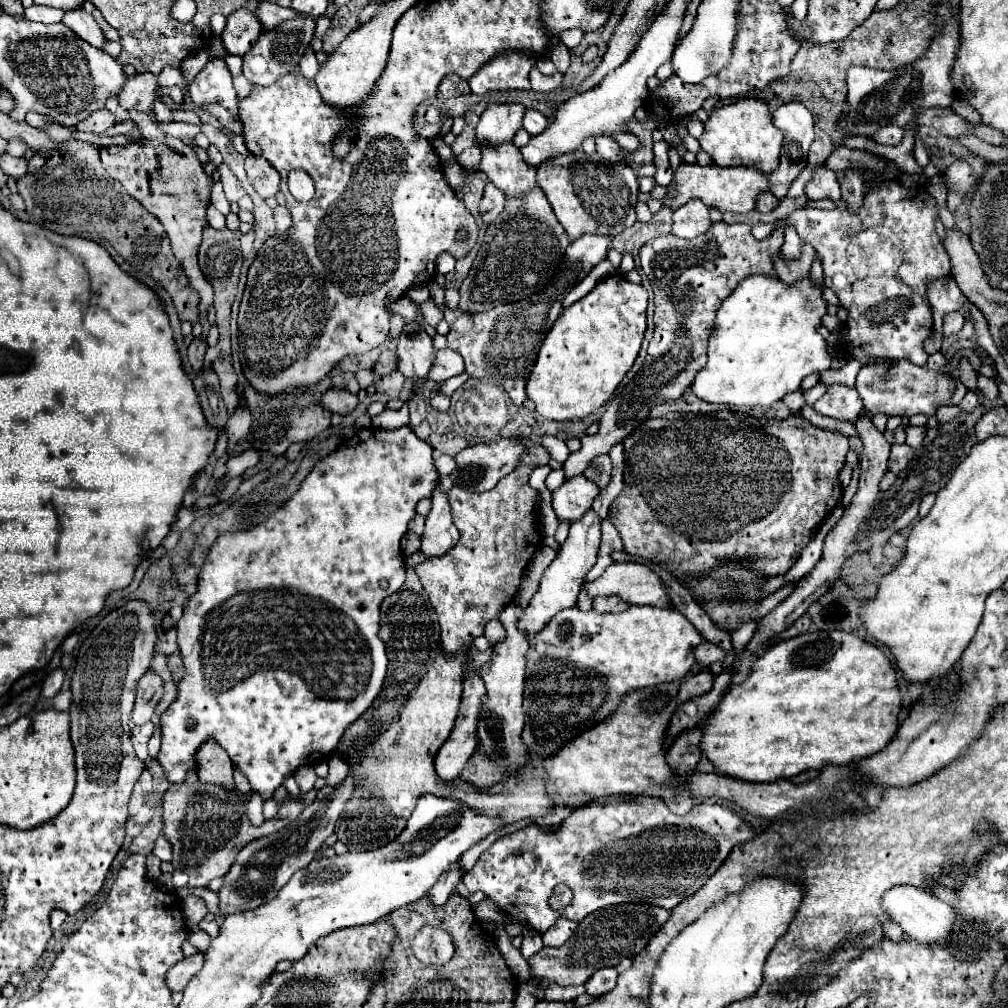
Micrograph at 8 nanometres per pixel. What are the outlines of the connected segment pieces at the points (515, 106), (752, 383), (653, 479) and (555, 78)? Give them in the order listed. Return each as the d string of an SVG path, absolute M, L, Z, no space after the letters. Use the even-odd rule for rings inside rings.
M521 103L489 105L477 123L477 143L483 147L499 147L511 143L523 125L525 107Z
M747 277L737 289L721 303L715 319L715 327L709 335L709 361L701 367L689 387L689 391L705 403L741 407L771 407L775 401L799 389L803 377L831 367L831 355L827 353L825 339L815 331L821 325L827 303L821 299L821 289L813 287L809 279L787 287L779 279L771 277Z
M721 409L721 411L713 411L713 413L667 413L659 419L647 419L645 425L641 425L641 429L637 429L635 433L631 433L625 443L625 489L623 493L613 501L613 525L617 527L625 551L631 555L639 555L643 559L657 559L663 563L669 563L673 567L675 575L699 575L705 571L711 571L713 567L717 567L721 561L741 561L741 559L751 559L755 561L751 567L767 577L775 577L775 575L785 575L793 563L799 559L801 551L807 547L807 543L811 541L811 533L813 529L823 523L823 519L829 515L829 511L841 501L843 489L837 481L837 475L845 463L845 453L841 453L839 449L849 449L847 437L839 435L839 433L831 433L831 431L823 431L813 427L809 421L805 421L801 415L789 415L783 421L769 421L763 423L761 419L749 419L749 415L743 415L739 411L731 411L731 409ZM815 449L833 449L837 451L839 457L839 467L835 465L835 453L815 453Z
M537 67L531 69L533 73L529 73L529 81L531 81L531 89L533 91L539 91L539 93L549 93L549 91L555 91L559 85L561 85L561 79L563 75L561 73L555 73L551 77L545 77L537 71Z

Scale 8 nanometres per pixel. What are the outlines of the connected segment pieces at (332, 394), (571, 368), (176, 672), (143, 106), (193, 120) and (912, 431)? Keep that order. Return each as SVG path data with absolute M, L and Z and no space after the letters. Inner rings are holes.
M329 389L323 393L321 397L321 405L331 411L331 413L337 413L337 415L347 415L351 413L355 407L357 407L357 395L349 393L349 391L343 391L343 389Z
M621 275L601 281L589 295L563 309L547 333L527 379L527 397L535 409L553 421L583 419L613 395L631 369L647 329L647 291Z
M175 651L175 653L169 655L169 669L171 669L171 675L173 675L175 681L181 681L181 679L183 679L185 667L183 667L183 661L181 661L179 651Z
M139 73L137 77L129 79L125 83L125 89L121 91L119 105L123 109L137 109L137 111L149 111L155 103L157 93L157 77L151 73Z
M178 108L172 109L175 121L182 121L200 126L202 124L199 116L193 111L183 111Z
M907 427L907 445L911 447L919 447L923 443L923 435L925 435L925 427Z

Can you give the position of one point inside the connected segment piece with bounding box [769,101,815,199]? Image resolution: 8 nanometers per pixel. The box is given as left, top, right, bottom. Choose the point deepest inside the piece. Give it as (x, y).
(796, 123)

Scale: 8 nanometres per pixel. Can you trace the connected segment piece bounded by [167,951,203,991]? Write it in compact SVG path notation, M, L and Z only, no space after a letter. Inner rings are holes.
M197 951L191 957L185 957L183 961L179 961L169 973L167 973L167 985L171 991L183 991L185 985L197 975L197 971L201 971L203 967L203 953Z

